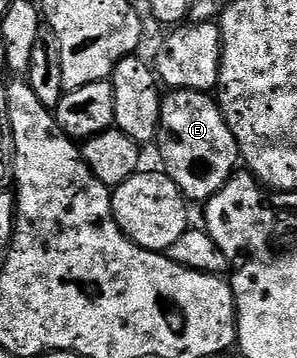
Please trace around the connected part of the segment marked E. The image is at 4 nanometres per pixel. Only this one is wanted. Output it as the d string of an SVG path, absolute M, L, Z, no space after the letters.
M171 90L163 96L158 144L166 175L171 177L172 182L191 202L213 199L237 171L241 160L239 147L229 130L226 118L223 117L222 108L206 92Z

